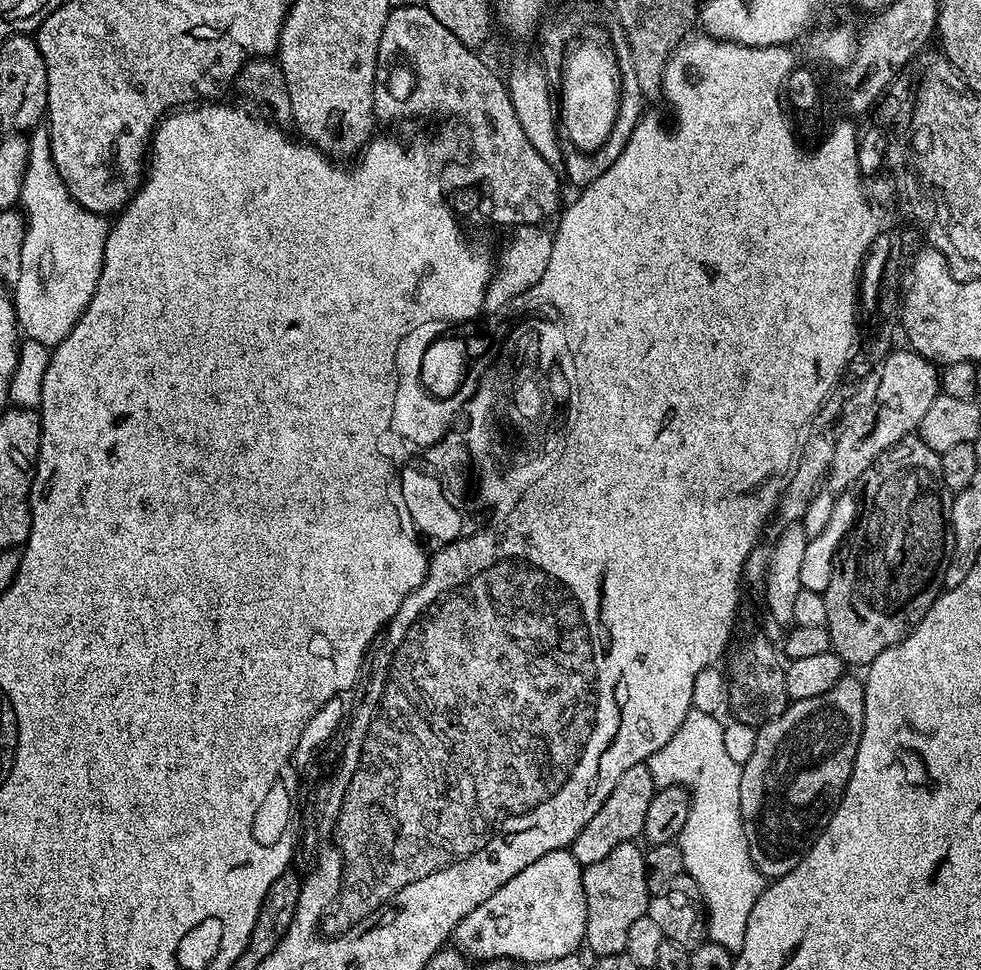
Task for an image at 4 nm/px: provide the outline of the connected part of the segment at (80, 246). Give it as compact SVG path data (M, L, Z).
M47 119L40 120L38 126L28 134L26 174L23 175L20 208L25 218L22 242L22 261L18 282L12 290L17 327L29 340L41 342L49 348L56 347L65 340L70 330L80 321L96 293L98 278L104 265L106 238L110 227L109 219L98 212L86 210L73 198L57 167L54 166L50 150L50 136Z

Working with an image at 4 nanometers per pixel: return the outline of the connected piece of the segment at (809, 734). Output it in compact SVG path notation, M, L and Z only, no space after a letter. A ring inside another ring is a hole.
M846 674L826 694L818 698L794 700L788 708L770 722L756 729L754 754L740 770L740 809L742 826L754 866L765 878L790 874L798 862L814 846L822 830L830 822L834 810L840 805L854 770L858 742L864 725L864 681Z

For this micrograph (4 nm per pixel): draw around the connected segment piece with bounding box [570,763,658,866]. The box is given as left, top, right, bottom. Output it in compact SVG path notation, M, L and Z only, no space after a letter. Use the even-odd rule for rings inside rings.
M647 763L630 766L630 770L618 778L614 790L610 790L606 802L598 806L598 814L594 814L594 818L590 818L590 822L586 822L586 826L582 826L580 833L572 839L570 850L577 862L582 866L602 862L602 858L606 858L614 846L635 841L643 833L646 810L650 807L650 798L654 798L657 790Z

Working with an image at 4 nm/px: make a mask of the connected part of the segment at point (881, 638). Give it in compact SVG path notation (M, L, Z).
M913 434L900 441L893 448L887 448L878 459L870 465L864 472L862 481L864 489L858 492L858 500L862 507L858 512L858 519L848 534L847 540L840 546L838 553L838 563L834 566L834 574L830 578L830 586L826 586L824 591L824 601L826 602L826 625L830 634L830 642L832 643L831 651L837 652L844 659L845 665L861 664L867 666L874 662L874 658L878 658L878 654L882 654L882 650L886 650L890 646L894 646L898 642L902 642L908 635L918 626L918 622L922 622L922 618L926 614L926 610L930 610L930 606L938 599L940 593L945 591L944 586L944 566L950 559L952 551L952 502L954 494L946 486L946 482L942 478L942 462L940 461L940 453L935 452L930 446L926 446L926 442L921 440L919 435Z

